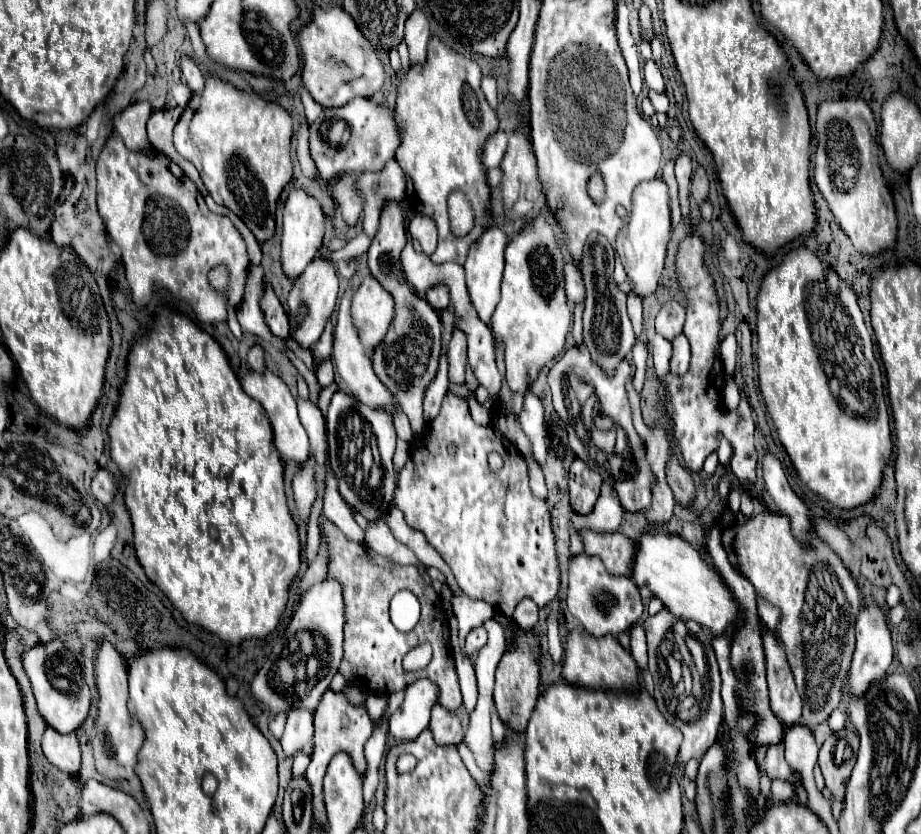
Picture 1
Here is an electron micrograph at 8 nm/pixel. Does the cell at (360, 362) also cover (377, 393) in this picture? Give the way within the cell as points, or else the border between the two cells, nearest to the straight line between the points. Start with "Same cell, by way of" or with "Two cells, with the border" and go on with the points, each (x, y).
Same cell, by way of (367, 379)

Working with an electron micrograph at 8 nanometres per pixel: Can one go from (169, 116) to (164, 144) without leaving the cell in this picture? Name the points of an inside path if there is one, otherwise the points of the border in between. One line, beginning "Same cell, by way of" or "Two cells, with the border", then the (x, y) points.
Same cell, by way of (167, 130)

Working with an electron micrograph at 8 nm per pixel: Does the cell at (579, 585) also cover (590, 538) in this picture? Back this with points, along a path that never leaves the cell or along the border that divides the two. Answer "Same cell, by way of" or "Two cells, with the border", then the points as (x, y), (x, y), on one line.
Two cells, with the border (584, 554), (589, 556), (598, 556), (602, 560), (602, 563), (604, 563), (604, 565), (606, 566), (606, 571), (609, 571), (612, 575), (631, 576)

